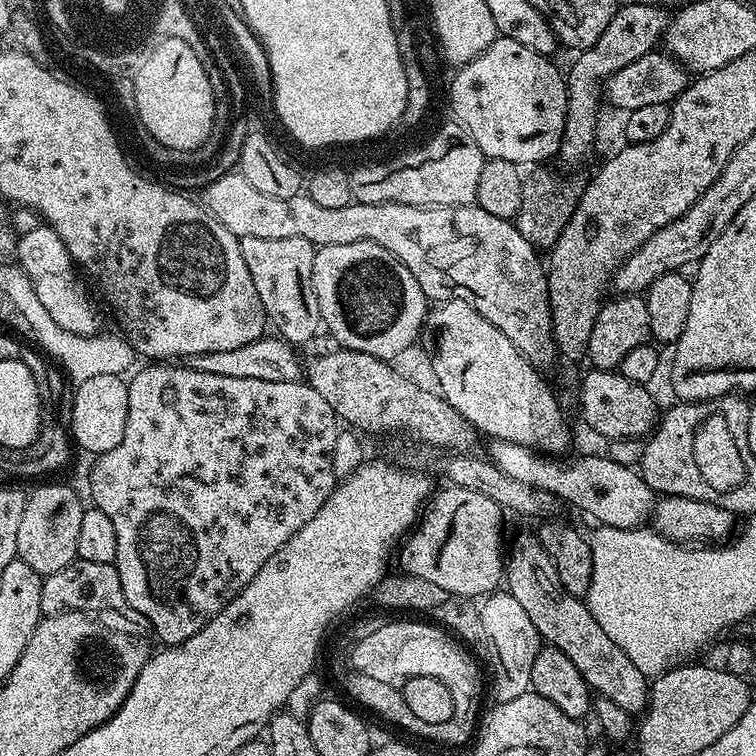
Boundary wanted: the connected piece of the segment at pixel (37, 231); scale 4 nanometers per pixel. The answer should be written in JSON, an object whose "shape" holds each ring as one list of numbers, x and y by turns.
{"shape":[[37,223,29,232,19,233,14,260,18,267,30,278,34,286,34,294,38,294,38,302,46,306,46,312,58,326,68,332,83,336,97,335,96,312,92,309,92,300,79,280,78,269,73,264,62,238,47,224]]}

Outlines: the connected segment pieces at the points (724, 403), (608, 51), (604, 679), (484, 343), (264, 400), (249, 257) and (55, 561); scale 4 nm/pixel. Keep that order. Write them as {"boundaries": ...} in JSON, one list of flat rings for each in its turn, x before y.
{"boundaries":[[[740,394,719,396,717,400,702,400,699,402,676,402,673,408,663,409,658,423,650,435,644,440,642,458,638,471,646,486,657,494,708,494,712,488,702,482,702,474,698,474,698,465,694,462,694,446,696,445,696,427,709,419,710,413,721,412,731,419,732,430,741,434,747,433,750,422,750,410,753,405,746,402]],[[628,4,625,8,624,5,617,7,616,13,610,18,610,26,606,26,606,30,602,30,602,38,598,38,598,42,594,42,594,46,583,49,577,55,580,57,573,62,572,69,567,69,566,72,568,109,558,153,559,159,564,159,568,164,576,164,591,150,592,143,596,140,596,92,598,96,598,89,604,81,618,70,622,70,622,66,630,66,630,62,638,62,638,58,642,58,642,54,653,51,661,43,669,19,669,13,664,13,656,4]],[[539,535,520,536,513,544,511,541,506,556,506,591,518,598,522,610,526,610,530,622,534,622,534,630,538,630,541,641,562,650,597,697,610,699,631,714,643,713,648,706,649,677,644,676,642,670,618,650,618,646,614,646,606,630,598,626,587,603,565,590,558,578,558,570,554,570,554,562,540,545]],[[445,300,437,303,429,311,422,329,422,344,428,347,428,356,432,359,432,376,436,379,435,387,466,422,476,427,477,433,488,435,492,440,514,442,518,446,532,448,535,452,547,454,553,458,568,448,568,424,564,421,564,412,556,401,550,385,544,381,545,373,535,368,530,361,494,326,486,322,470,302]],[[152,362,149,368,133,371,128,380,130,410,126,414,126,434,114,450,99,453,95,457,92,477,88,488,92,491,91,503,102,514,107,514,114,525,114,534,118,538,118,554,115,566,120,575,124,604,134,611,141,612,152,623,156,636,164,646,186,642,198,630,202,630,204,621,210,614,222,611,252,579,267,560,284,545,293,534,306,526,310,518,322,508,322,502,332,493,338,483,334,472,333,451,338,433,338,418,330,410,330,402,318,394,303,379,294,382,262,382,262,378,226,378,222,374,206,374,181,366,176,362]],[[239,238,239,241,250,278,254,278,254,290,262,298,267,323,277,328,279,339,293,346,310,343,322,328,318,298,314,298,312,285,316,245,306,242,306,238]],[[44,484,41,488,36,488,33,492,27,493,24,501,24,509,22,510,22,523,18,525,18,550,16,555,22,562,26,562,26,566,30,566,30,570,34,570,41,578,54,574,58,570,62,570,62,566,70,566,72,561,77,559,76,546,78,542,78,529,82,523,82,514,84,513,85,501,80,501,80,496,68,484]]]}

